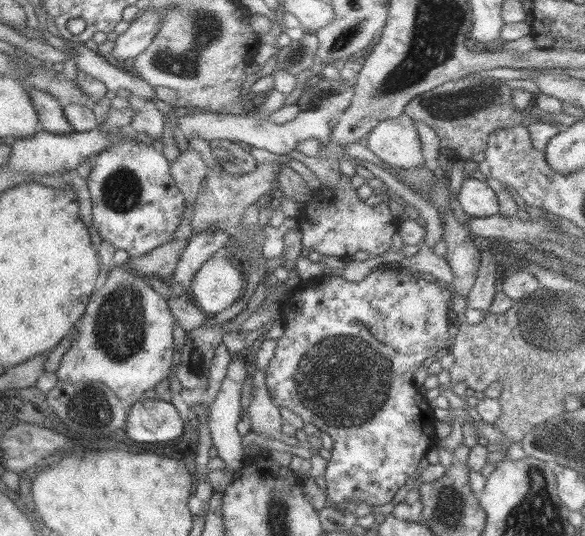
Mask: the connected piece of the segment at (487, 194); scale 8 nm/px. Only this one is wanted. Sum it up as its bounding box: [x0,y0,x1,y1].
[458,179,498,218]

